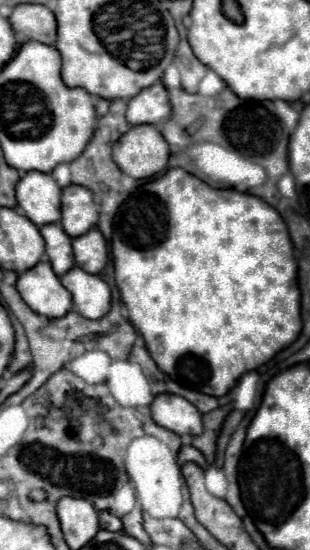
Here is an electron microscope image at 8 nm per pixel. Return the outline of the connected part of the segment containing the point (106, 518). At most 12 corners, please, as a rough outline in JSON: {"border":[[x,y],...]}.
{"border":[[100,512],[100,526],[110,532],[122,530],[122,520],[110,512]]}

